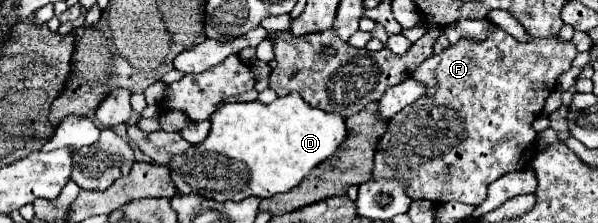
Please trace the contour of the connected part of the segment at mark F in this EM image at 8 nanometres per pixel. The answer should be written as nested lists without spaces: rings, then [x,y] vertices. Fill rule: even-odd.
[[[490,22],[486,40],[476,42],[472,38],[462,38],[456,44],[450,44],[444,52],[430,56],[412,74],[428,86],[428,94],[390,120],[374,156],[372,178],[400,178],[408,184],[408,196],[416,200],[430,200],[434,204],[456,200],[480,206],[490,182],[520,170],[536,156],[538,148],[532,122],[542,114],[546,98],[556,90],[558,76],[572,68],[576,54],[574,42],[562,42],[558,36],[530,36],[528,42],[518,42]]]

